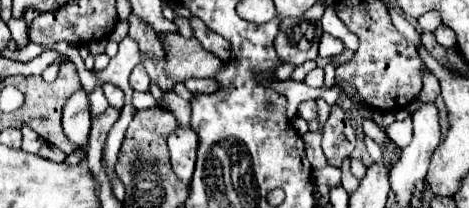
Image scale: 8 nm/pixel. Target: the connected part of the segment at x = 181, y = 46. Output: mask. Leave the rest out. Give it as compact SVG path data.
M173 36L173 48L167 52L167 74L185 82L187 78L215 78L223 68L223 62L209 50L205 50L197 38L185 40L183 36Z

